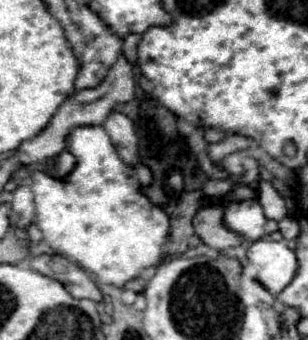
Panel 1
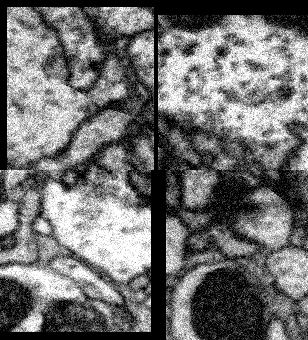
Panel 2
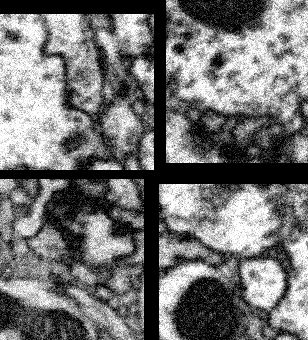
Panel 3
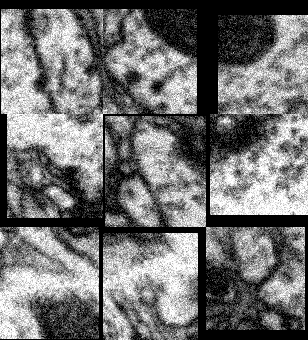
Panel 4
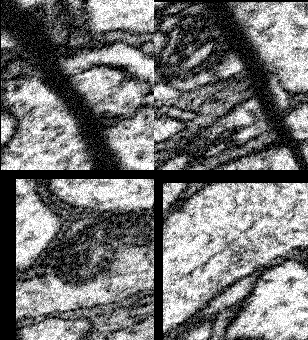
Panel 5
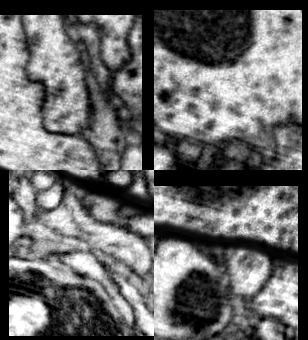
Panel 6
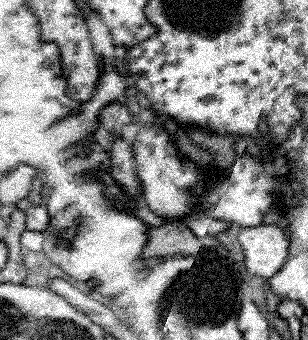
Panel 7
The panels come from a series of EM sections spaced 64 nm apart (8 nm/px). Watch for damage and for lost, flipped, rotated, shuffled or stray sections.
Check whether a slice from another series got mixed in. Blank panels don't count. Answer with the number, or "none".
5

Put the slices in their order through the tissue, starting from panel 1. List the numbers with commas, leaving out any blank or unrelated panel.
1, 2, 7, 3, 6, 4

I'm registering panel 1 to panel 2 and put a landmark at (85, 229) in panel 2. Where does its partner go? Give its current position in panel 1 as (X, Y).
(75, 230)

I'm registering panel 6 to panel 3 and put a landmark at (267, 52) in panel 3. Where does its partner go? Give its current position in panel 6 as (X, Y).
(245, 81)

